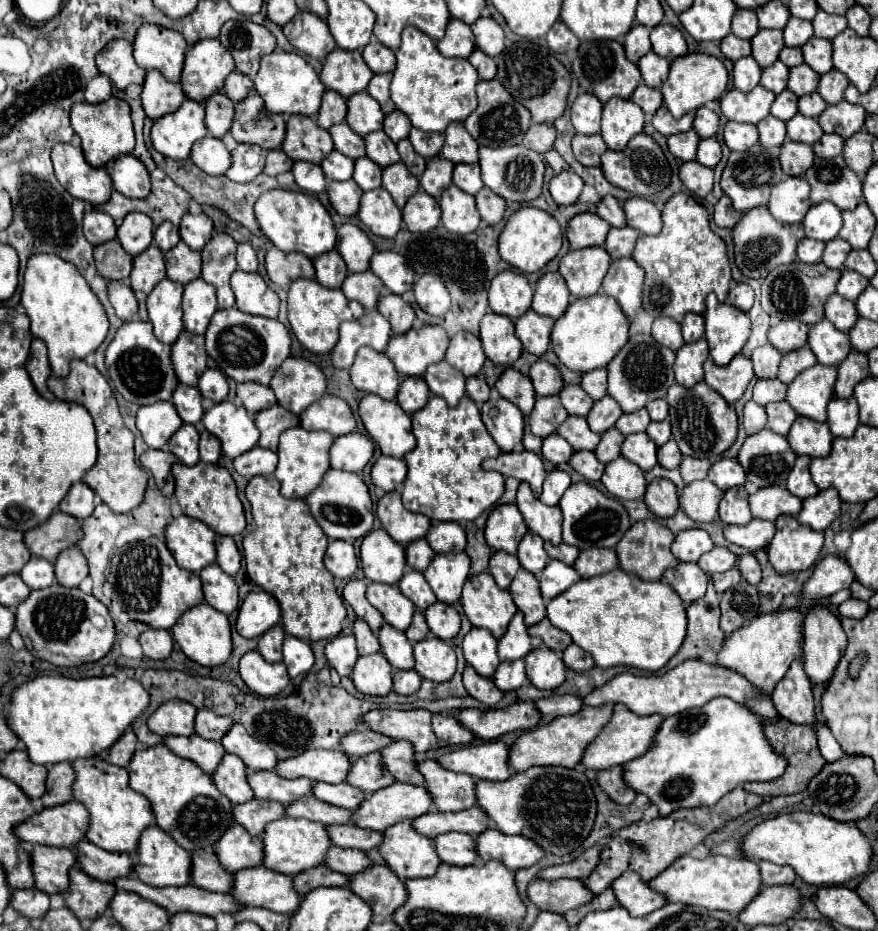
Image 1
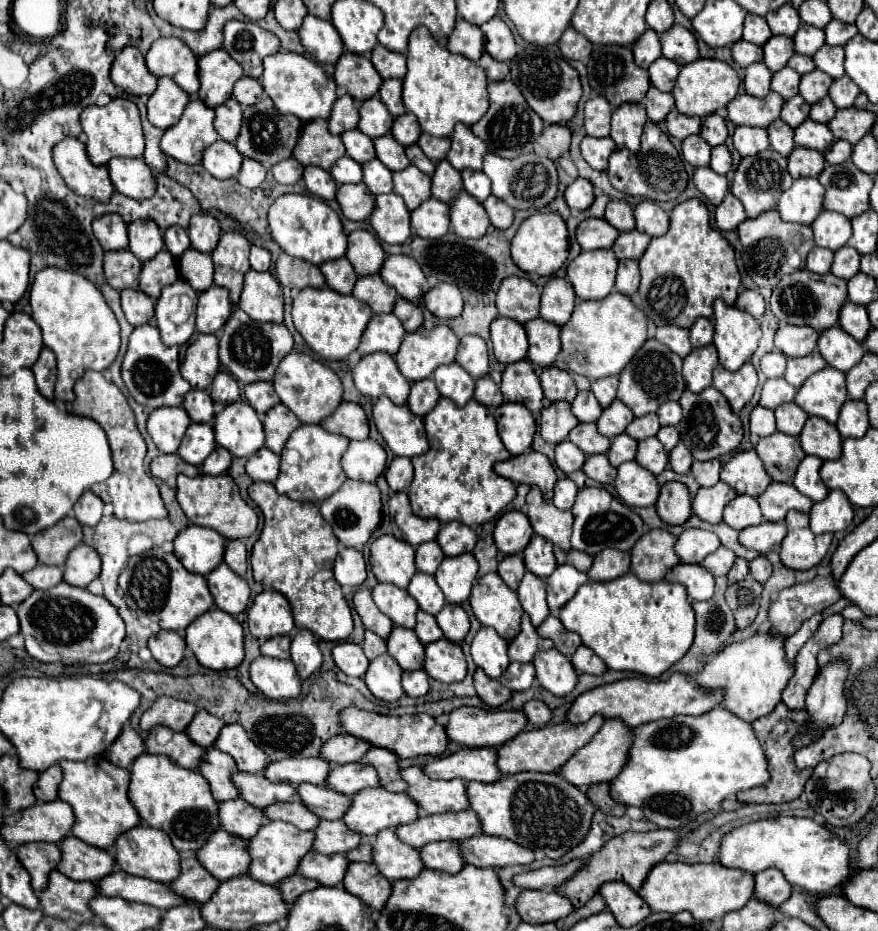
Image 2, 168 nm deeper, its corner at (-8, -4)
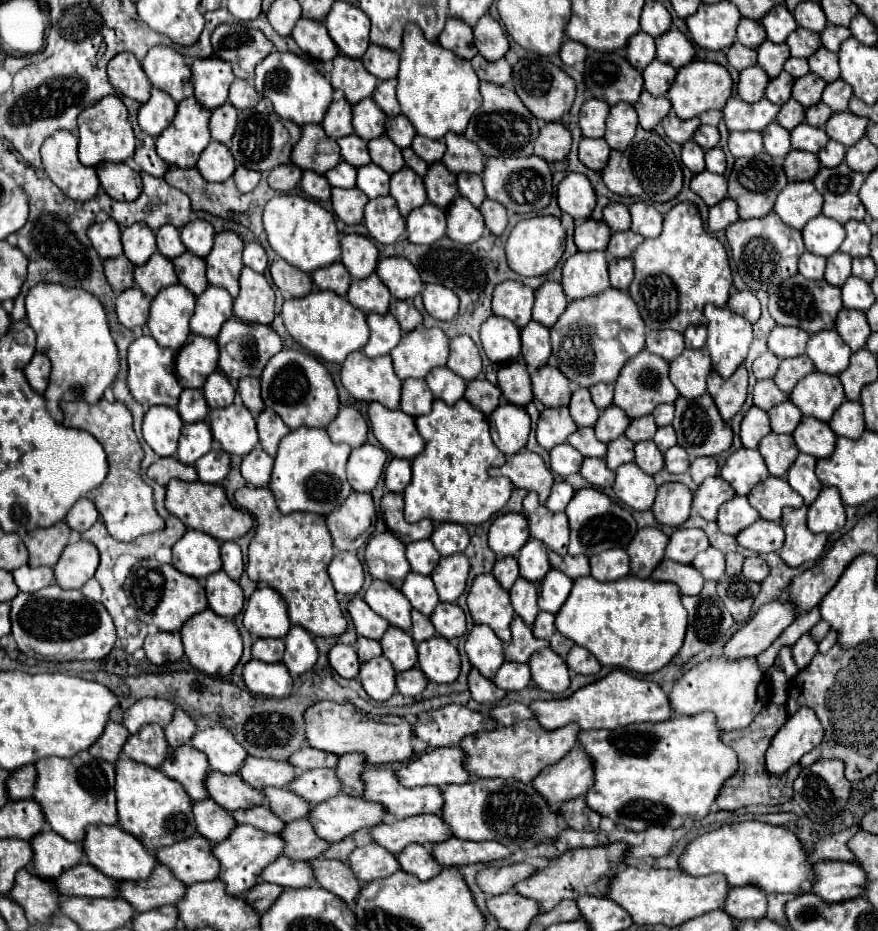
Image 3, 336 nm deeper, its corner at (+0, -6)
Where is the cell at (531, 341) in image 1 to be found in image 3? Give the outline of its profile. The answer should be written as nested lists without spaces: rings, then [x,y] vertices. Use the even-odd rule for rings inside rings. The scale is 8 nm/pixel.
[[[530,321],[522,329],[522,357],[530,369],[538,369],[546,365],[552,353],[550,347],[550,331],[538,321]]]

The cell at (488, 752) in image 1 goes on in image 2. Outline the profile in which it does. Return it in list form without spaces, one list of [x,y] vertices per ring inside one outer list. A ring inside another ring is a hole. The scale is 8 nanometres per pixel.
[[[494,747],[480,749],[460,749],[448,757],[434,759],[424,767],[424,773],[432,779],[464,779],[464,781],[482,781],[496,783],[502,779],[498,769],[498,753]]]

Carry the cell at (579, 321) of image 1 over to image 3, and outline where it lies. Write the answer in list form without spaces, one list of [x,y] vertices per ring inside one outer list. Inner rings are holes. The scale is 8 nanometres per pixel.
[[[614,287],[602,291],[600,295],[572,301],[560,315],[556,325],[550,329],[550,333],[552,333],[552,355],[558,359],[558,369],[580,387],[592,387],[596,383],[608,381],[612,383],[620,375],[624,363],[644,349],[644,321],[640,317],[640,311],[628,291],[620,291]]]

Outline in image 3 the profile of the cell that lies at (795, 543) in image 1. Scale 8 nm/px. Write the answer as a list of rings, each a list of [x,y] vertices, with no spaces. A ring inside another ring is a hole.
[[[802,505],[800,509],[788,507],[782,513],[780,525],[786,531],[786,541],[780,551],[780,557],[790,567],[800,567],[802,563],[820,559],[828,541],[828,535],[812,533],[806,527],[806,509],[806,505]]]

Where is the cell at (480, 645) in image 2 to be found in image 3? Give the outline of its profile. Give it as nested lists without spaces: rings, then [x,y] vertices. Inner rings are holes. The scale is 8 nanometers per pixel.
[[[476,625],[472,629],[466,641],[466,653],[472,667],[476,667],[488,679],[494,679],[496,671],[504,663],[504,643],[488,625]]]

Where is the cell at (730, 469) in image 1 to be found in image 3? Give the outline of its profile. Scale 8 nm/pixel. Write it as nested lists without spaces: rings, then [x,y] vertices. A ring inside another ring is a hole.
[[[738,449],[720,469],[720,477],[726,479],[738,495],[748,495],[748,491],[768,477],[766,463],[758,449]]]

